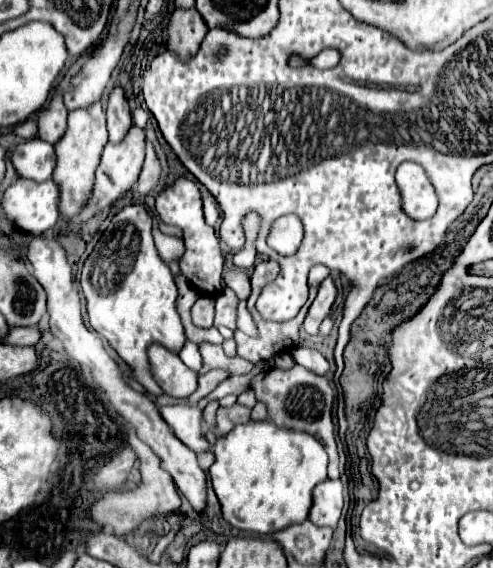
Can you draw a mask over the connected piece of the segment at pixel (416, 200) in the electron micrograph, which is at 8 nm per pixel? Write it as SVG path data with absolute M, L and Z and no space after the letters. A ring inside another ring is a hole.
M402 162L396 172L396 182L402 192L402 206L408 216L422 220L430 218L438 208L438 196L422 164Z

